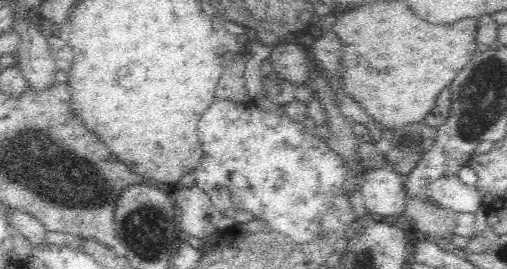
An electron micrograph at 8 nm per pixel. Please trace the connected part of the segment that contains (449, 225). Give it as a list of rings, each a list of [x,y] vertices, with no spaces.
[[[419,194],[413,198],[409,198],[406,201],[404,213],[410,220],[410,226],[419,229],[419,231],[421,231],[423,235],[426,235],[427,238],[436,240],[454,233],[456,212],[439,205],[427,195],[422,196]]]

